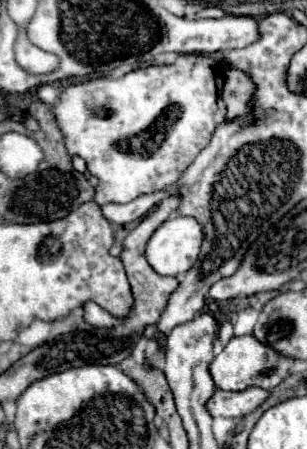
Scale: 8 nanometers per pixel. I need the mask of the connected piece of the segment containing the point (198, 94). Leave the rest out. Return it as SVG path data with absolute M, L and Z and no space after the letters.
M178 55L172 65L150 65L146 69L130 71L120 79L94 79L88 83L74 83L60 95L60 105L54 115L64 133L64 143L70 155L80 155L88 171L98 177L96 203L128 203L144 193L154 193L178 181L178 175L194 161L194 157L210 143L214 129L226 119L226 107L220 103L214 65L208 55Z

